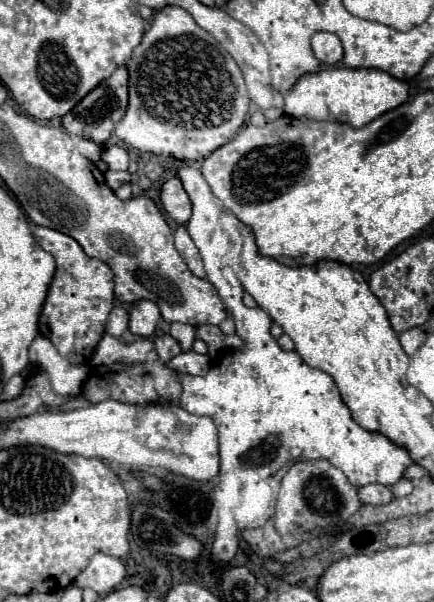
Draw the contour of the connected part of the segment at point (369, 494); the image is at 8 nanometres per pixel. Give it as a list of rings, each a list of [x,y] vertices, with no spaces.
[[[367,484],[367,486],[359,488],[359,498],[363,504],[381,506],[381,504],[389,504],[393,500],[393,494],[383,484]]]

